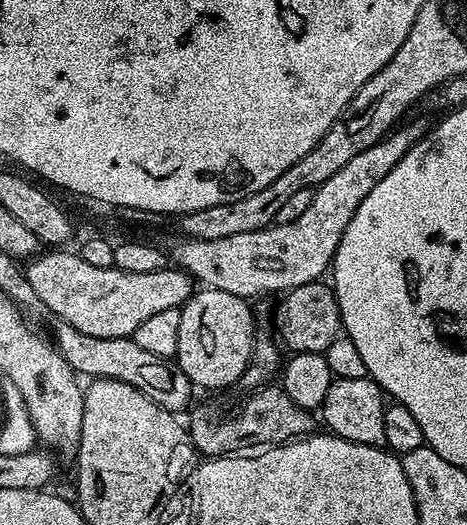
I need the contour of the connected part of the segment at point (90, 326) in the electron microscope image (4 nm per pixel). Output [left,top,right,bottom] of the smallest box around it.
[25,250,193,338]

